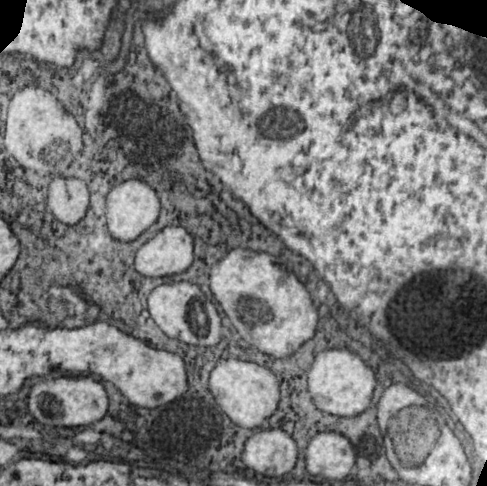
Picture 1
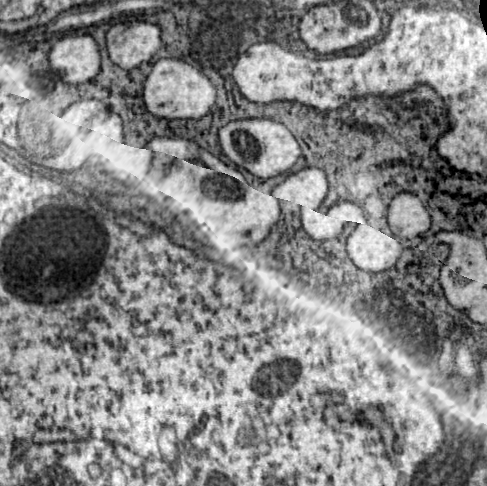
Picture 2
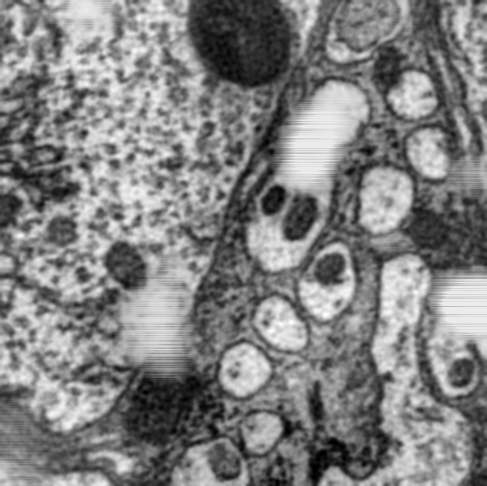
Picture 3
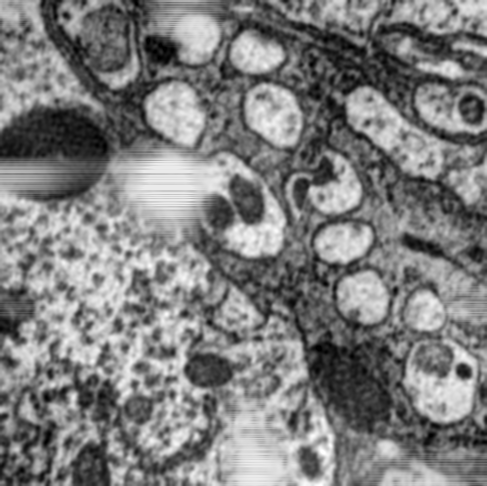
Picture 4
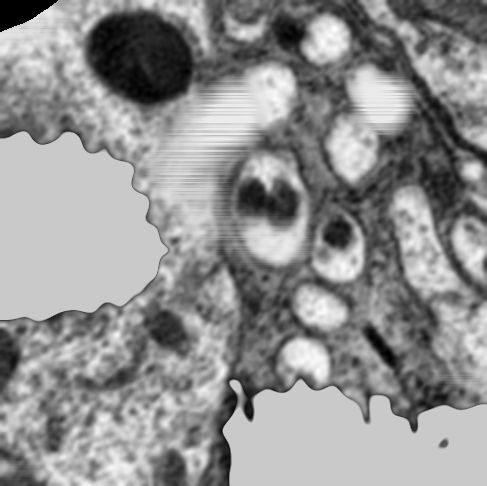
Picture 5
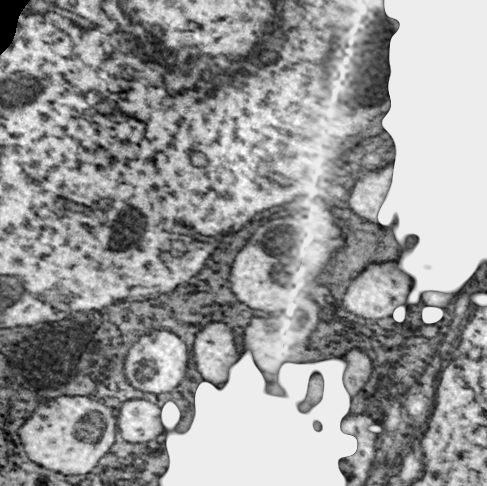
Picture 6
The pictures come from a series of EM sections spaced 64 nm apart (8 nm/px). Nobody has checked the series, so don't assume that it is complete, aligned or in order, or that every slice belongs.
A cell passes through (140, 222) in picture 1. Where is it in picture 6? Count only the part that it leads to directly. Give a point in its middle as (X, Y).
(156, 364)

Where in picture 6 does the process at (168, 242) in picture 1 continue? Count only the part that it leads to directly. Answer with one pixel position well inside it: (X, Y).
(213, 348)

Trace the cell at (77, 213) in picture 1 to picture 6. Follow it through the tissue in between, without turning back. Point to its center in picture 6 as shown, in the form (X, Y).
(138, 421)

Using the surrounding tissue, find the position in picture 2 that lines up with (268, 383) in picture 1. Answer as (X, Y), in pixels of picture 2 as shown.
(152, 108)

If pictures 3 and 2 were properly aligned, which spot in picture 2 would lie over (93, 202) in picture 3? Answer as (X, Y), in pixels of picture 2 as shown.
(219, 404)

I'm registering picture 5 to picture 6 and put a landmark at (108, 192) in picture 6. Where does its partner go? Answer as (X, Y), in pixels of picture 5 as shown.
(130, 334)

